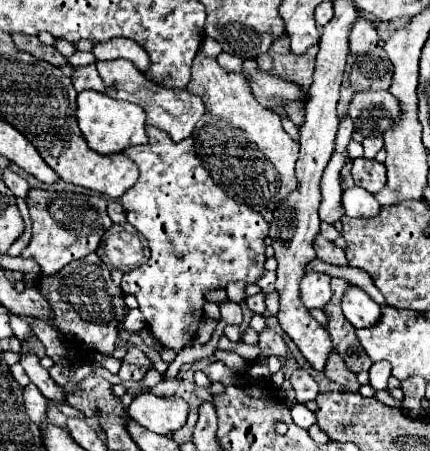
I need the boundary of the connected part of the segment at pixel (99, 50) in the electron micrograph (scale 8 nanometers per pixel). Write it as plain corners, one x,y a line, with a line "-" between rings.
111,39
107,43
97,43
93,47
93,55
99,61
109,61
109,59
119,59
119,57
129,59
139,71
149,67
149,55
145,53
145,49
129,39

